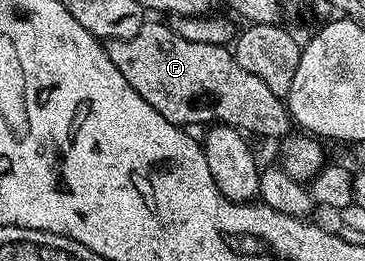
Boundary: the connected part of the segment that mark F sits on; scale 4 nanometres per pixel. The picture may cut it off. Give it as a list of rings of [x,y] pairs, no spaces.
[[[145,21],[142,29],[129,39],[109,39],[106,54],[118,69],[122,79],[128,82],[128,90],[138,93],[146,105],[154,105],[166,121],[177,125],[204,123],[203,125],[223,125],[234,127],[241,133],[265,135],[268,139],[279,140],[293,130],[292,117],[288,113],[285,100],[270,93],[270,88],[261,79],[254,77],[247,69],[238,65],[235,54],[227,46],[202,45],[198,41],[185,41],[165,23]]]

